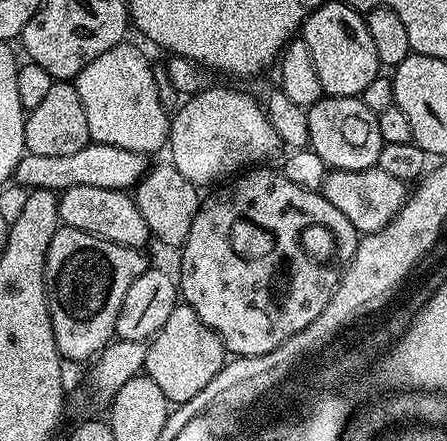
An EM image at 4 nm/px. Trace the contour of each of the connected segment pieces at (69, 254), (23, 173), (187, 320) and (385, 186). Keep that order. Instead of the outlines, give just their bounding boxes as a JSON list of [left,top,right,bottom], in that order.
[[44,226,150,361],[14,143,150,193],[144,302,226,405],[322,166,410,233]]

